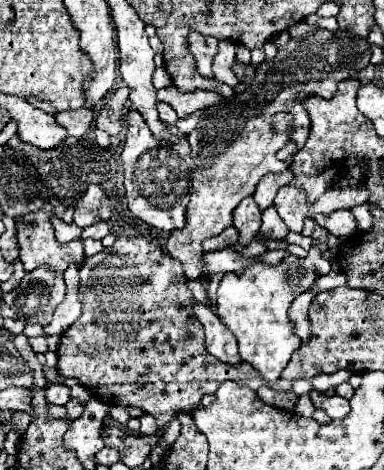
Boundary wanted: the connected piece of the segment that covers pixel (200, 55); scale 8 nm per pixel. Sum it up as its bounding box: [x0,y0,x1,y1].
[189,31,219,79]

